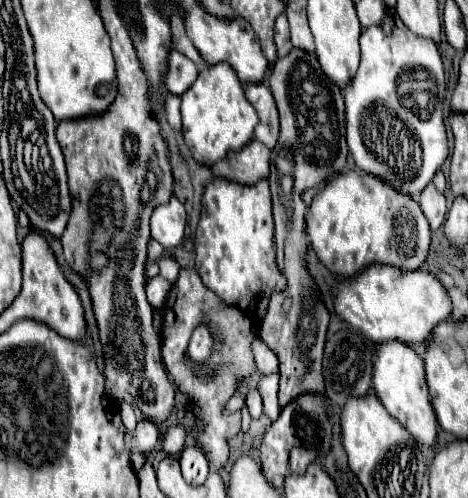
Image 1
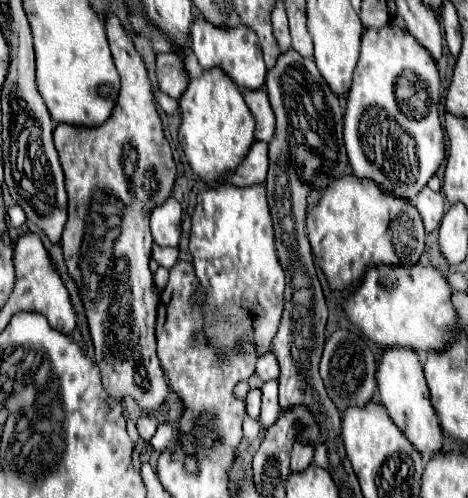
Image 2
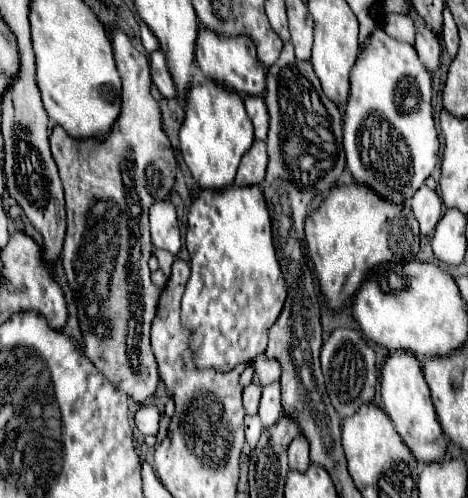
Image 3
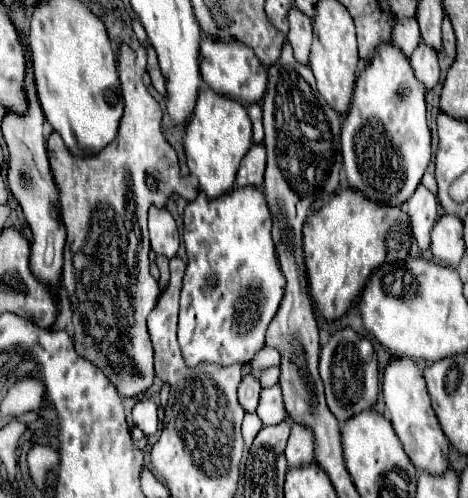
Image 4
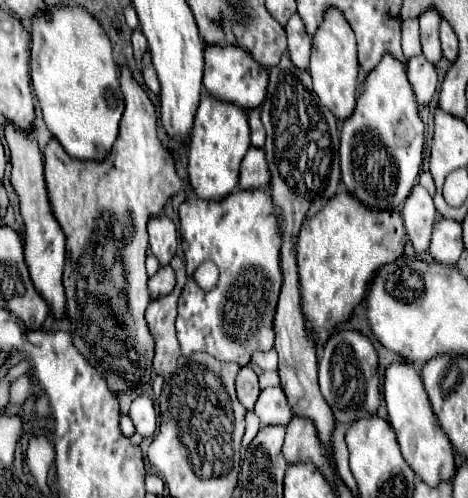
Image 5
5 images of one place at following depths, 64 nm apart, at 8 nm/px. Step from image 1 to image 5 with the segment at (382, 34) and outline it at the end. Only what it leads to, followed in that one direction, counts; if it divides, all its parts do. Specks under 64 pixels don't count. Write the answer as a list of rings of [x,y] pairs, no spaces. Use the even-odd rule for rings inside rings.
[[[390,54],[366,76],[354,114],[342,124],[340,168],[346,190],[370,210],[398,208],[420,174],[424,124],[412,100],[406,68]]]

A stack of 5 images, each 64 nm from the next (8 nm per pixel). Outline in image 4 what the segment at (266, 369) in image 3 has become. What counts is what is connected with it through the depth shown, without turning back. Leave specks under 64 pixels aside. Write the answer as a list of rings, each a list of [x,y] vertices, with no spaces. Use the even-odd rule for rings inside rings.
[[[268,368],[268,370],[262,370],[262,374],[260,374],[260,384],[262,384],[262,388],[274,386],[274,384],[278,382],[278,374],[280,374],[280,370],[278,370],[278,368]]]

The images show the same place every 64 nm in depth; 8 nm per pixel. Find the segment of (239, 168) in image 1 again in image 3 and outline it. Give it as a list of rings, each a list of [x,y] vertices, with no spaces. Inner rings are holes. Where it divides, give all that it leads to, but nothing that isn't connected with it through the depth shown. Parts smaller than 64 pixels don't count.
[[[254,142],[252,148],[244,154],[236,180],[236,186],[250,186],[250,184],[262,184],[264,174],[266,174],[266,164],[268,164],[268,154],[266,154],[266,142]]]

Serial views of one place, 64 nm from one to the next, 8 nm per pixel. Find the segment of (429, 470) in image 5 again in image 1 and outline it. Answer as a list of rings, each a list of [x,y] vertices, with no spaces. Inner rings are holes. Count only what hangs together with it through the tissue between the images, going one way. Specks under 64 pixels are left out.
[[[402,342],[380,344],[374,364],[374,390],[392,418],[396,418],[418,444],[430,448],[438,440],[438,422],[434,408],[430,404],[430,394],[424,378],[424,362],[414,348],[408,348]]]

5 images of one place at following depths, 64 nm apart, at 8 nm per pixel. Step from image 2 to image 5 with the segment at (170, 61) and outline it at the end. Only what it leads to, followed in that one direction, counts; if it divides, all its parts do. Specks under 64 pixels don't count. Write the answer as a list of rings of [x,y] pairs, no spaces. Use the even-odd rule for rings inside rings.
[[[144,54],[142,56],[142,78],[144,78],[144,84],[154,92],[158,94],[160,92],[160,84],[156,80],[156,72],[152,68],[152,62],[150,62],[150,54]]]

